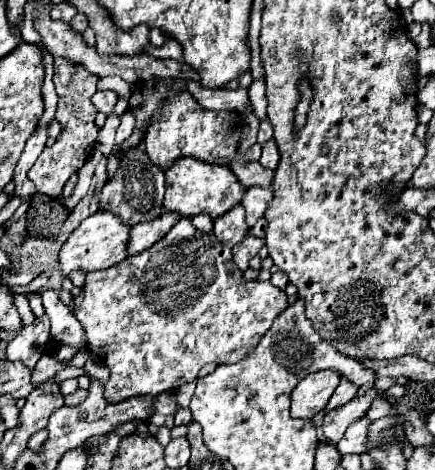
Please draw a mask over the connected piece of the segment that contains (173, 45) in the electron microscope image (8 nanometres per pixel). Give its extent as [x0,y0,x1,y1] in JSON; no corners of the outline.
[144,39,184,63]

